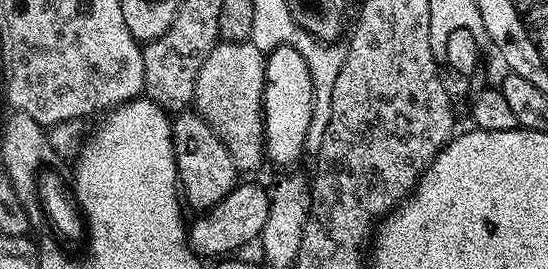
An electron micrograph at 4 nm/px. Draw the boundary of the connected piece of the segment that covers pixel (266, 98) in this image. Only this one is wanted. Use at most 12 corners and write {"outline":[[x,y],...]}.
{"outline":[[291,47],[266,55],[265,158],[308,147],[314,86]]}

